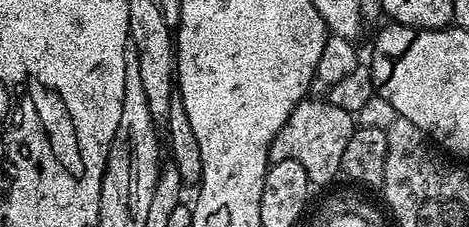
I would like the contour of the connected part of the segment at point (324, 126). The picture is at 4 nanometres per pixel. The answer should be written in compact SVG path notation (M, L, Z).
M305 98L289 114L285 126L273 138L271 143L271 164L292 160L305 166L307 176L312 185L327 184L341 172L341 154L345 154L345 146L349 146L349 138L353 138L357 120L352 113L341 110L341 106L333 106L331 101Z

